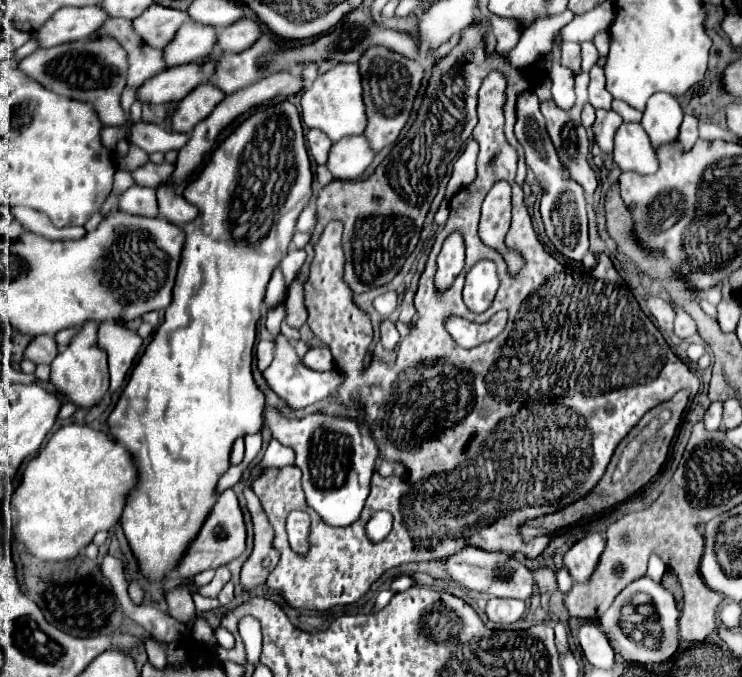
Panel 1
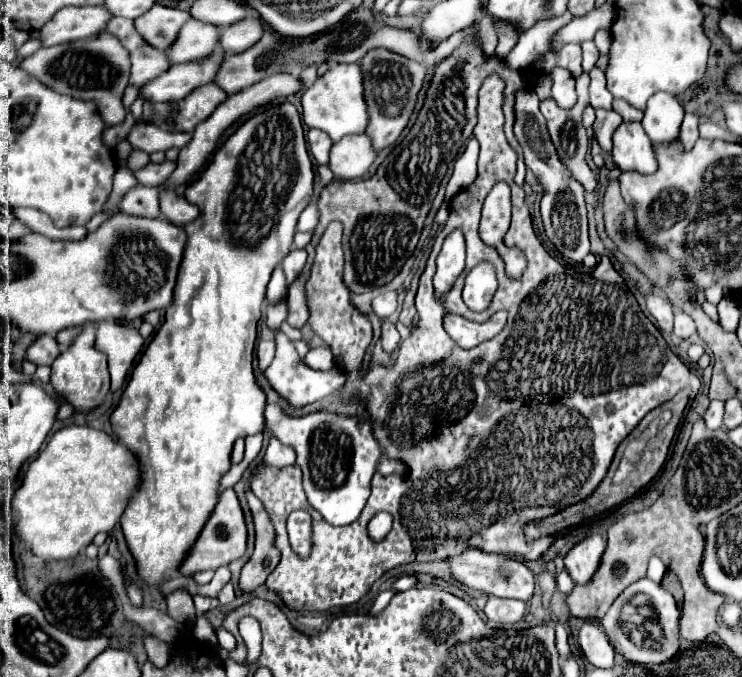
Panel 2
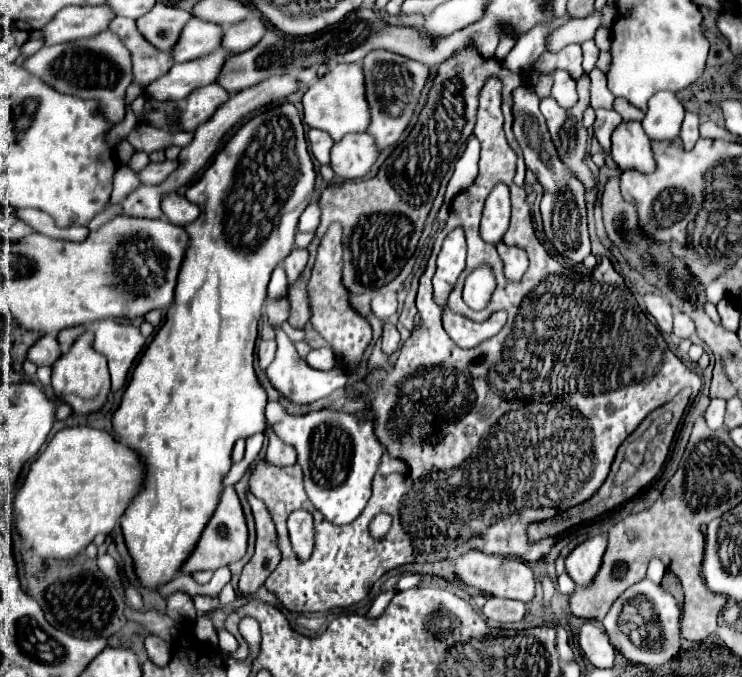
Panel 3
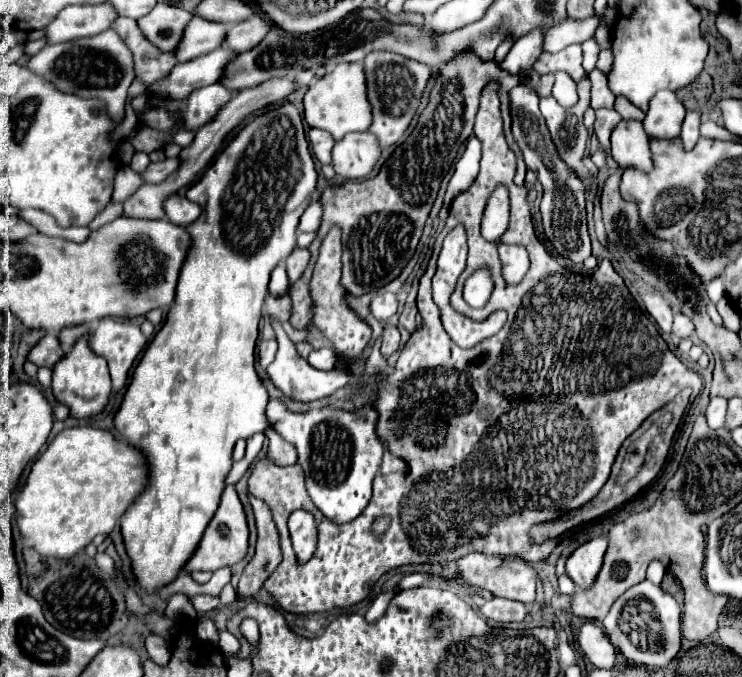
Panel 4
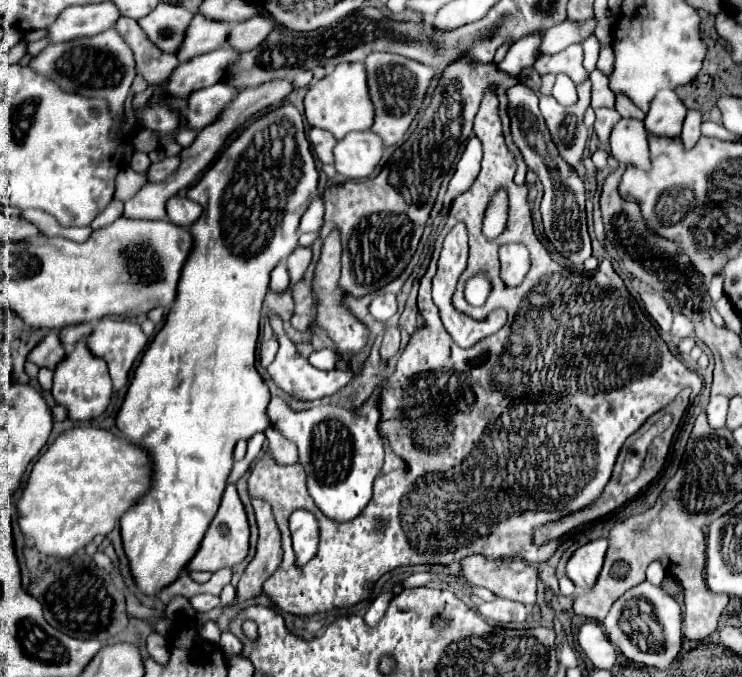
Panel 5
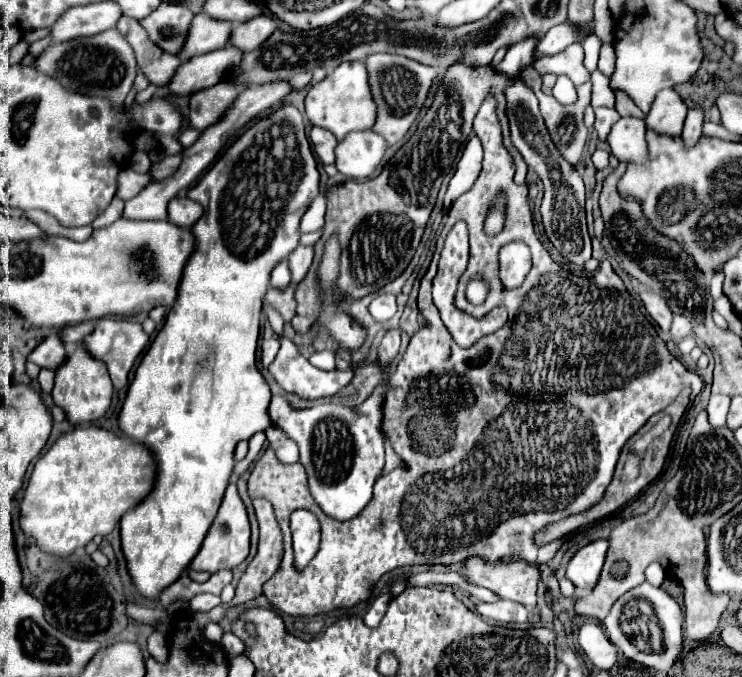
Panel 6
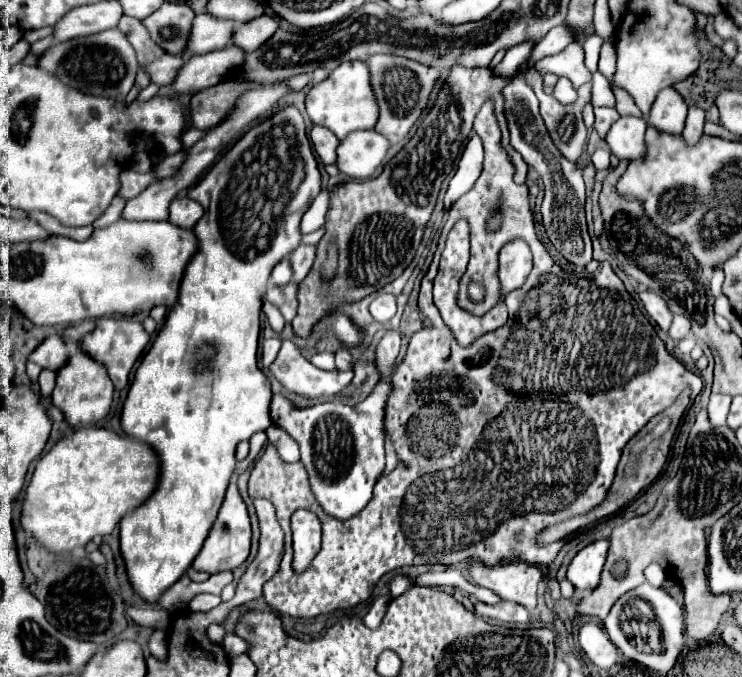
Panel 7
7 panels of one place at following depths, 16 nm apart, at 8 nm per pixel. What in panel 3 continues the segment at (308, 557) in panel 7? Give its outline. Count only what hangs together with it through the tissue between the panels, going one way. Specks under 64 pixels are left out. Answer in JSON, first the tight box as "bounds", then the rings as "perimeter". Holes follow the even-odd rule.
{"bounds":[288,510,314,560],"perimeter":[[[294,510],[288,518],[288,534],[298,558],[306,560],[312,554],[312,546],[314,546],[312,516],[306,510]]]}

